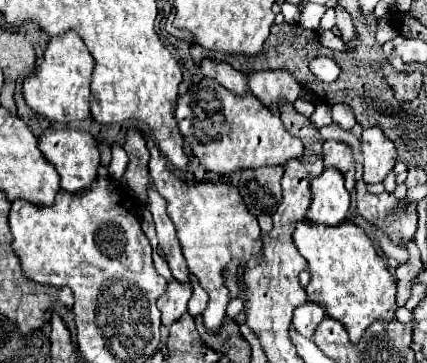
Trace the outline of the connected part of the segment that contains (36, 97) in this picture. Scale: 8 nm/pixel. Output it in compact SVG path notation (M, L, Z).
M68 32L60 38L52 38L44 52L44 62L40 64L38 72L26 78L22 92L26 104L40 116L48 118L50 122L68 124L74 120L90 118L90 76L94 68L94 58L90 56L82 38L74 32Z

